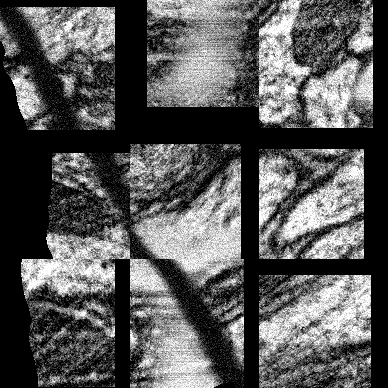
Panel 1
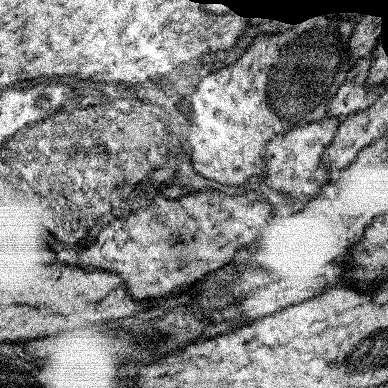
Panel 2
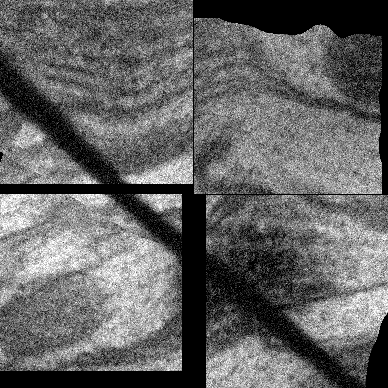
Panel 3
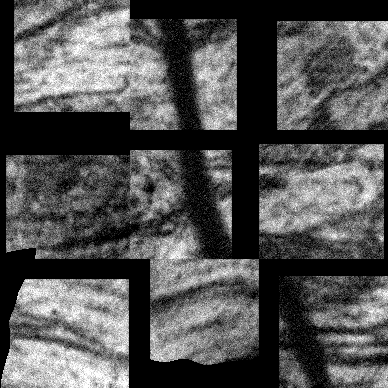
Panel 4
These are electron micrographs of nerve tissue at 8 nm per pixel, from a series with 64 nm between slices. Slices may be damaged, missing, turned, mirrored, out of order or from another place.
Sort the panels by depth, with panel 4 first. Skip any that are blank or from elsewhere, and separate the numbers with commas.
4, 3, 1, 2

